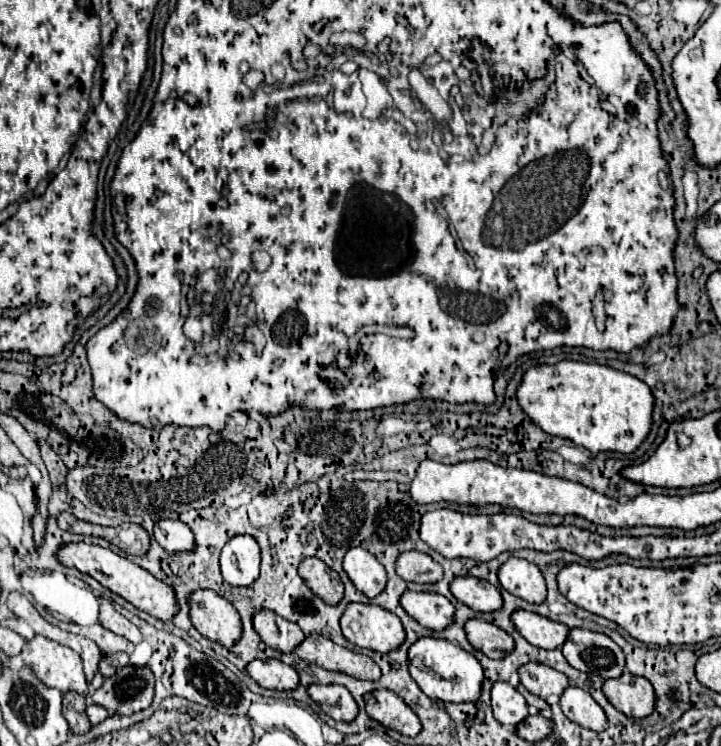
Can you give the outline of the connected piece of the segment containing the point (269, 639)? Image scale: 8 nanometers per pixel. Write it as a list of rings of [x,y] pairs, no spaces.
[[[266,608],[258,610],[252,620],[254,620],[254,630],[262,638],[262,642],[274,650],[292,652],[304,640],[304,634],[296,624],[284,620],[272,610]]]

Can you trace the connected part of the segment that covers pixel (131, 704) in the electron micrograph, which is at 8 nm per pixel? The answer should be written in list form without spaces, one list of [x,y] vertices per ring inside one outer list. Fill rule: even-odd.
[[[124,666],[96,690],[94,702],[110,714],[132,714],[148,708],[154,698],[154,672],[144,666]]]

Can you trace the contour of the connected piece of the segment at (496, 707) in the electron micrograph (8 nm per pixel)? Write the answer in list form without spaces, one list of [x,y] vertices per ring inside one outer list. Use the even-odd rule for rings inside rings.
[[[494,682],[492,710],[494,710],[494,718],[506,726],[516,726],[528,716],[528,706],[524,696],[506,682]]]

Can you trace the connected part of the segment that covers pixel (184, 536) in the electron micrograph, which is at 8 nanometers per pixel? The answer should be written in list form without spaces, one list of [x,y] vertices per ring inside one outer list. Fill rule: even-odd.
[[[158,520],[154,526],[154,538],[166,552],[182,552],[194,548],[192,530],[180,520]]]

